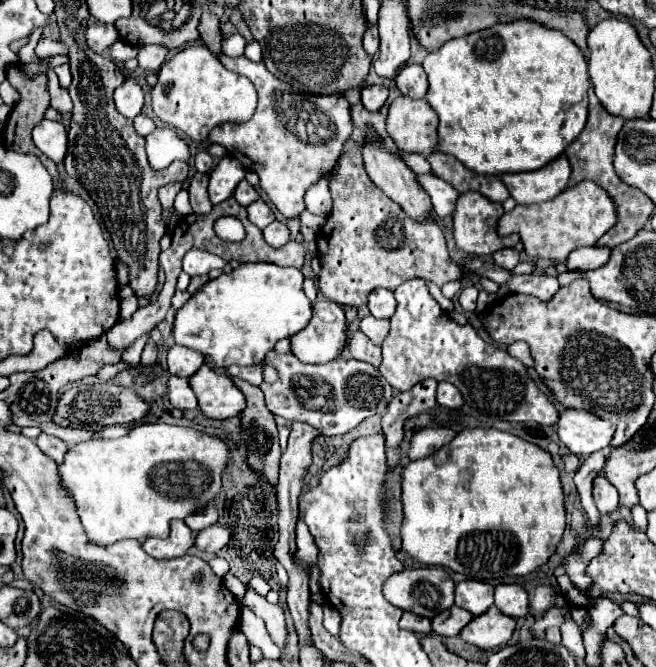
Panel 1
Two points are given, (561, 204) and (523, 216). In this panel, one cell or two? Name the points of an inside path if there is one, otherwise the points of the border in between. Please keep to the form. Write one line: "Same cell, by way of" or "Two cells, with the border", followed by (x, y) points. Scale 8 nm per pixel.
Same cell, by way of (542, 214)

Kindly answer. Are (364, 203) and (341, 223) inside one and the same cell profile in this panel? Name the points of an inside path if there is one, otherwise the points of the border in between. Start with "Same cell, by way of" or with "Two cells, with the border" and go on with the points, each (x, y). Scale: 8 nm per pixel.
Same cell, by way of (358, 203)

